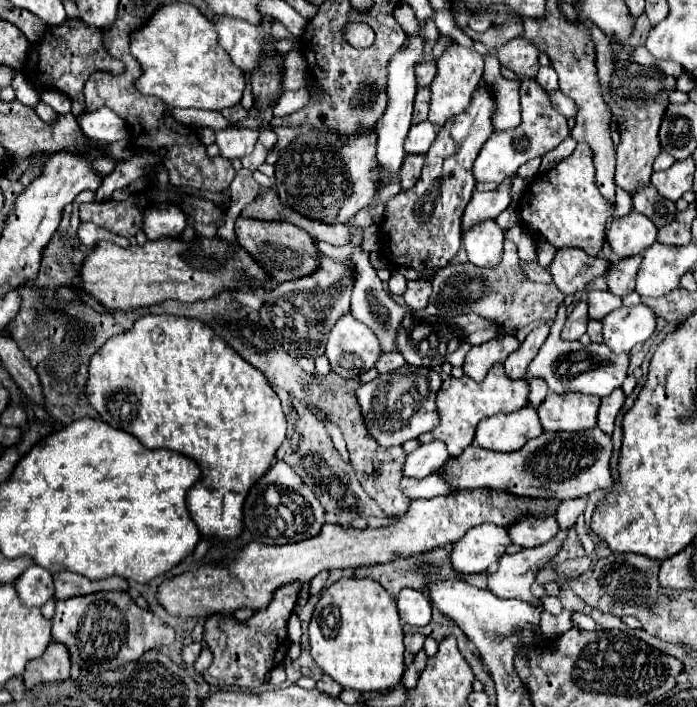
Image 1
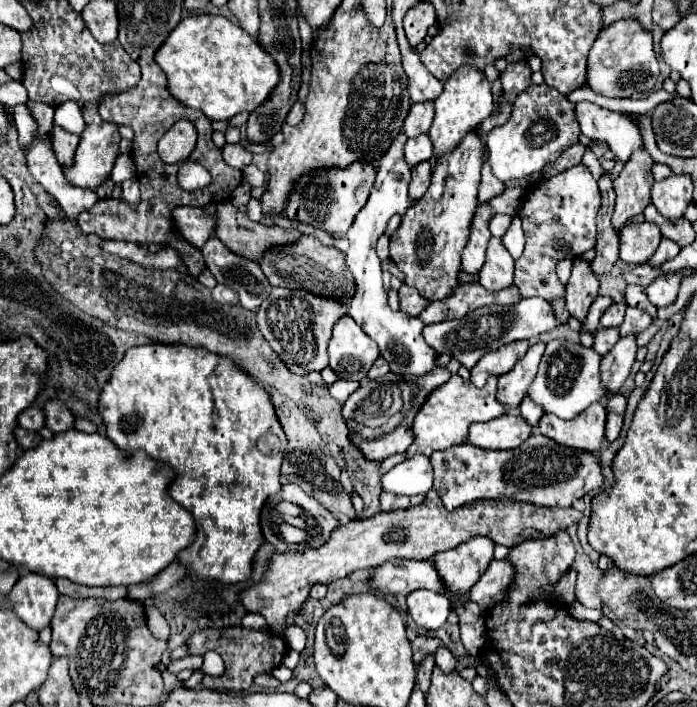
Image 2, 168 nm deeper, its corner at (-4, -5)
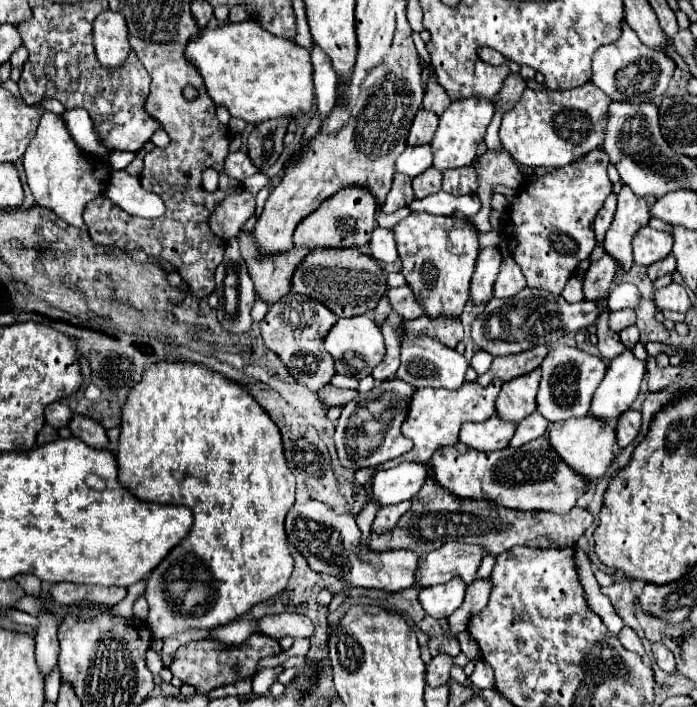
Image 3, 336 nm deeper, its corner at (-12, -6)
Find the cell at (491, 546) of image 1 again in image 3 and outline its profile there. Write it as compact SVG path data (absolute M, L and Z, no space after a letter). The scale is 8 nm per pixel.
M446 542L436 552L428 552L428 556L420 558L420 572L416 574L416 588L446 584L452 578L464 580L464 584L472 584L476 580L478 568L486 556L486 548Z

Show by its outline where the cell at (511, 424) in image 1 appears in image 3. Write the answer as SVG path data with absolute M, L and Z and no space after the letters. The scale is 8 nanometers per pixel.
M492 416L480 424L474 422L464 424L460 430L460 442L482 452L502 450L510 444L514 432L516 432L514 422L502 420L500 416Z

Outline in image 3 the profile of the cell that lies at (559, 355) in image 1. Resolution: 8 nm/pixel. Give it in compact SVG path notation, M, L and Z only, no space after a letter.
M554 344L548 348L548 354L540 368L542 368L542 380L540 380L536 402L538 402L538 412L546 420L562 422L572 416L576 416L576 418L586 416L590 412L590 402L592 402L594 390L598 388L598 384L602 382L604 372L606 372L606 364L602 358L592 356L578 348Z

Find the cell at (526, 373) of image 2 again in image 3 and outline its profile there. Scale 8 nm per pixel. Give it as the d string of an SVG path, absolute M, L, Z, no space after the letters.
M540 368L528 372L512 382L504 382L496 400L496 410L502 420L520 422L536 410L536 392L540 382Z

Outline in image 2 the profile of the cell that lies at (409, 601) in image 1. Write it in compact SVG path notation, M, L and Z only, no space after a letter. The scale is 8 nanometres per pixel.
M420 589L408 595L408 613L416 625L424 629L440 629L452 613L452 603L442 593Z

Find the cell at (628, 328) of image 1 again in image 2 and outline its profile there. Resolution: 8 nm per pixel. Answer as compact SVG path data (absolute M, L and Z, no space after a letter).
M636 335L622 337L616 347L606 353L600 361L600 377L606 397L620 393L624 381L632 371L632 363L636 361Z

